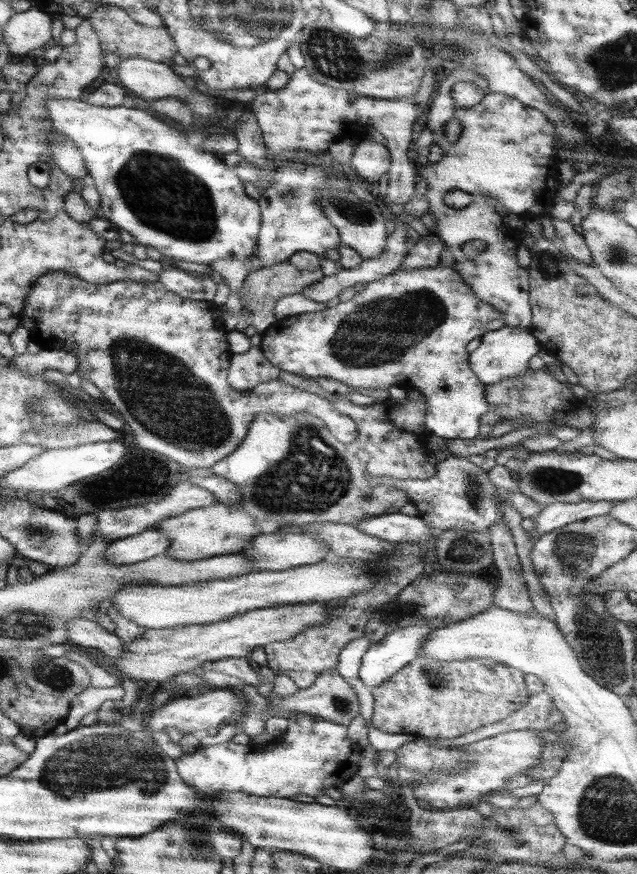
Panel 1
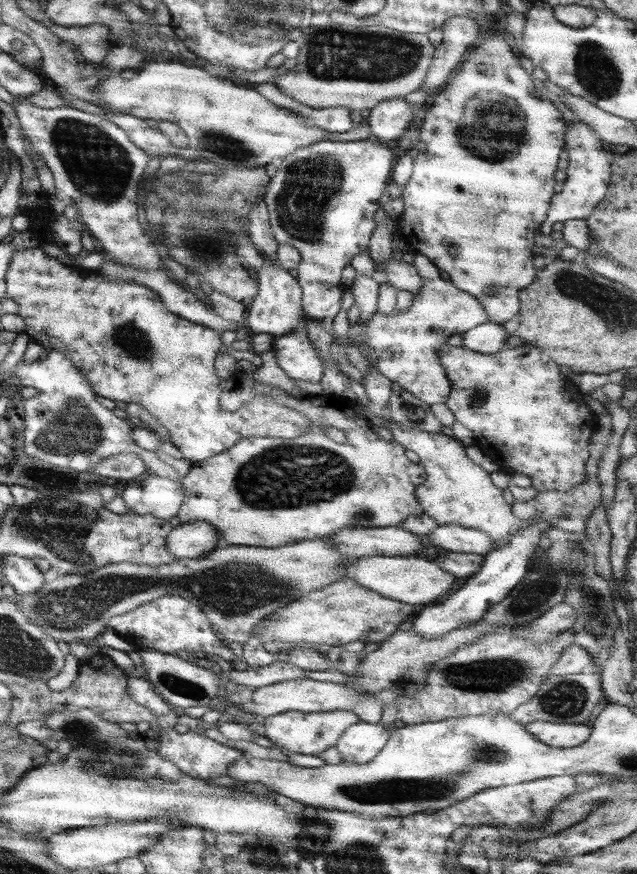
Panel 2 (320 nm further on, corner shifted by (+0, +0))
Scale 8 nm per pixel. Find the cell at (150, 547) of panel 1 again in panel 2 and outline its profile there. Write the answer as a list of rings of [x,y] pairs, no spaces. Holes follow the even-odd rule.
[[[207,522],[179,523],[165,538],[165,550],[177,559],[197,559],[219,548],[222,542]]]

